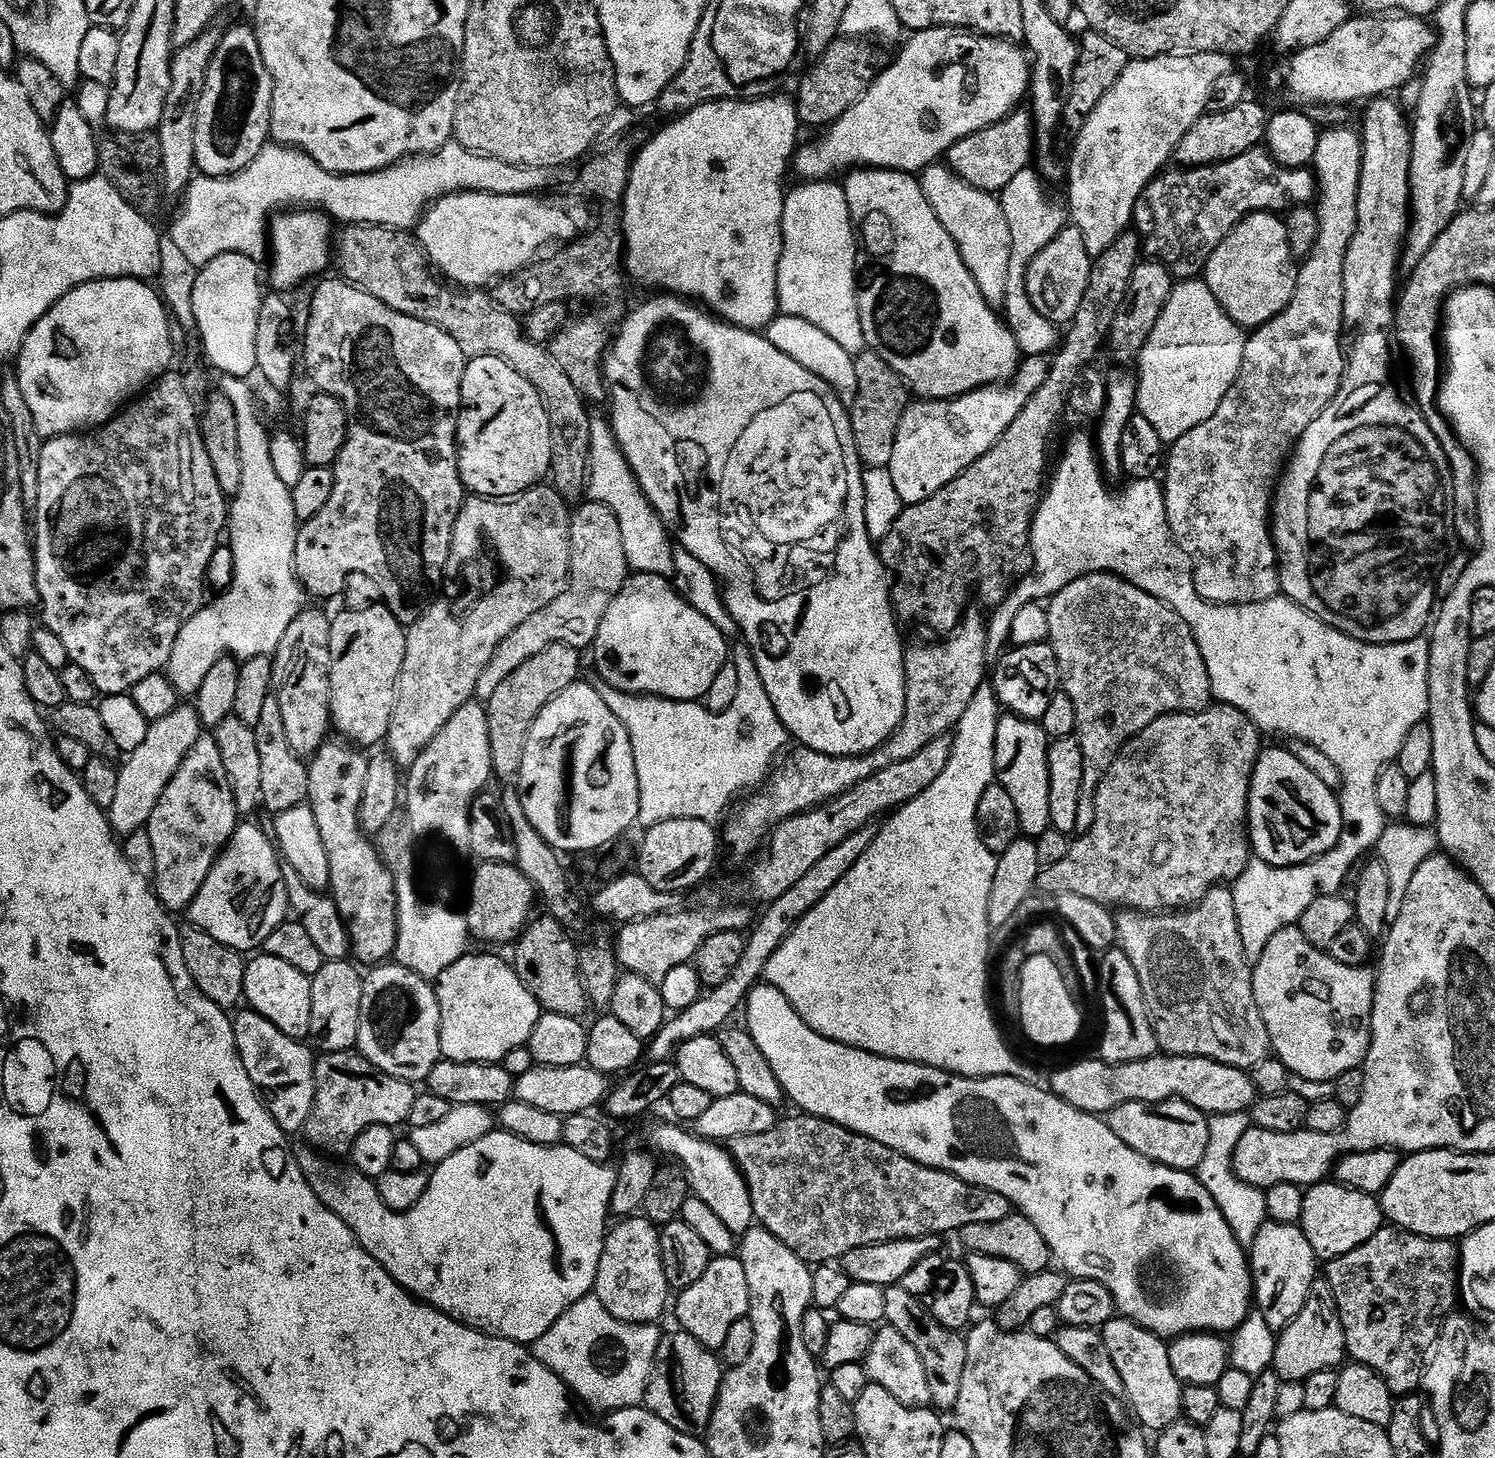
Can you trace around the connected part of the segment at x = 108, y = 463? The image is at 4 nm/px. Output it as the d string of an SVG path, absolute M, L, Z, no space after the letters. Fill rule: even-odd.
M176 370L165 372L139 399L129 403L107 424L87 434L45 439L42 458L38 458L38 506L34 513L36 581L40 591L39 607L44 608L42 624L54 634L58 634L58 638L62 638L62 646L66 646L69 661L82 666L82 670L86 670L86 674L90 674L90 678L98 682L101 693L124 694L135 687L137 681L146 675L145 669L132 665L135 660L140 664L167 665L179 632L206 604L204 592L206 593L210 558L214 558L214 554L222 546L222 537L228 527L229 511L229 497L224 495L222 486L218 486L214 466L210 466L210 454L206 454L206 446L200 433L200 416L193 402L190 402L185 384Z

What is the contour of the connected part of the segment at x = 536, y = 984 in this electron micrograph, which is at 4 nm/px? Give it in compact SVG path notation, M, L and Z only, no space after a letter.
M547 914L541 915L541 920L533 919L528 927L524 929L519 940L515 941L516 960L514 967L518 978L534 994L534 998L539 1002L544 1012L553 1012L554 1014L566 1014L567 1016L583 1017L584 1011L589 1011L588 995L584 989L584 979L580 977L580 953L577 945L572 945L569 933L564 927L557 922L552 916Z

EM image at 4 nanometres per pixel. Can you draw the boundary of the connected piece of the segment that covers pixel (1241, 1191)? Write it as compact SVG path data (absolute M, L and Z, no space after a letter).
M1248 1112L1211 1117L1208 1121L1210 1142L1206 1146L1206 1158L1202 1158L1202 1162L1194 1170L1202 1186L1206 1186L1214 1202L1218 1202L1218 1210L1222 1210L1222 1218L1226 1218L1230 1230L1234 1230L1236 1241L1245 1246L1251 1246L1254 1238L1258 1238L1258 1230L1268 1220L1265 1189L1242 1182L1242 1178L1238 1178L1232 1165L1234 1150L1238 1150L1238 1142L1242 1142L1242 1134L1246 1134L1248 1127L1250 1127Z

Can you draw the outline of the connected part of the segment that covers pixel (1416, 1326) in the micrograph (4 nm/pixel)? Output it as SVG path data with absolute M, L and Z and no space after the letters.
M1385 1226L1378 1230L1378 1234L1374 1234L1374 1238L1370 1238L1370 1242L1350 1250L1350 1254L1342 1254L1337 1260L1327 1261L1326 1268L1328 1268L1328 1273L1326 1273L1328 1285L1334 1290L1334 1298L1338 1302L1338 1310L1342 1318L1344 1337L1348 1347L1348 1356L1355 1363L1370 1366L1375 1372L1382 1374L1382 1378L1386 1382L1386 1386L1390 1386L1393 1396L1399 1398L1415 1393L1423 1385L1424 1365L1428 1363L1428 1357L1437 1338L1440 1336L1440 1332L1444 1329L1444 1319L1453 1315L1455 1308L1452 1307L1458 1304L1458 1293L1460 1290L1459 1247L1450 1240L1435 1240L1429 1236L1419 1236L1413 1232L1406 1232L1404 1229L1395 1226Z

